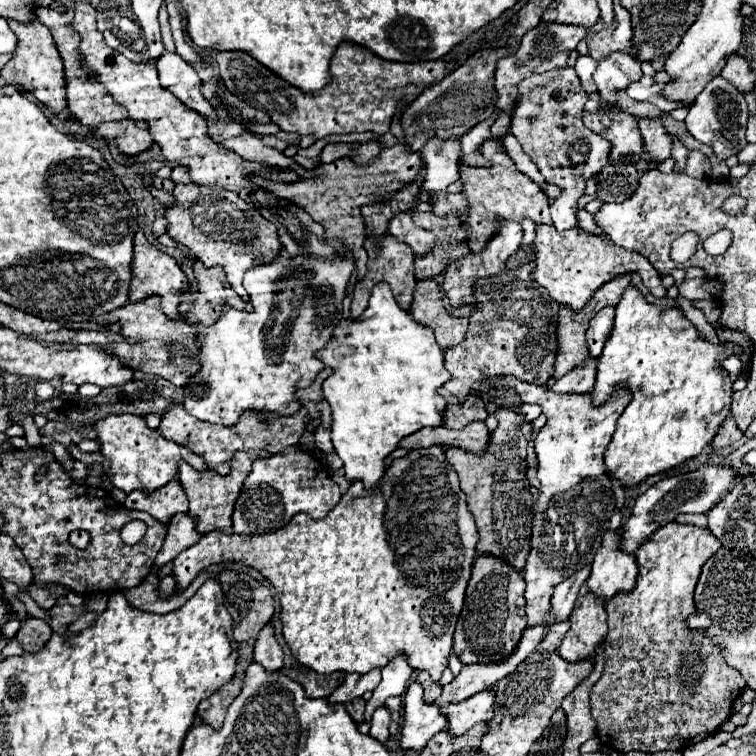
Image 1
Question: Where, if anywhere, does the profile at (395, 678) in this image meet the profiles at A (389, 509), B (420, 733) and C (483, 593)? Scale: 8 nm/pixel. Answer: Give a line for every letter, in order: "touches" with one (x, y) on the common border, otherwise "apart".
A: touches (407, 660)
B: touches (408, 684)
C: apart

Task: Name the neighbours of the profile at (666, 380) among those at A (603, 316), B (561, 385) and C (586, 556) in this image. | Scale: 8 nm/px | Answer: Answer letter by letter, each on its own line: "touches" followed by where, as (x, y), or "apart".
A: touches (610, 332)
B: touches (596, 375)
C: touches (617, 419)

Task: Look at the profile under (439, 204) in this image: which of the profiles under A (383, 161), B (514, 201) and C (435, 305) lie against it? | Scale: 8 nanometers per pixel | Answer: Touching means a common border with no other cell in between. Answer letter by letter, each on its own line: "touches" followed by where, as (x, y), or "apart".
A: apart
B: touches (466, 203)
C: apart

